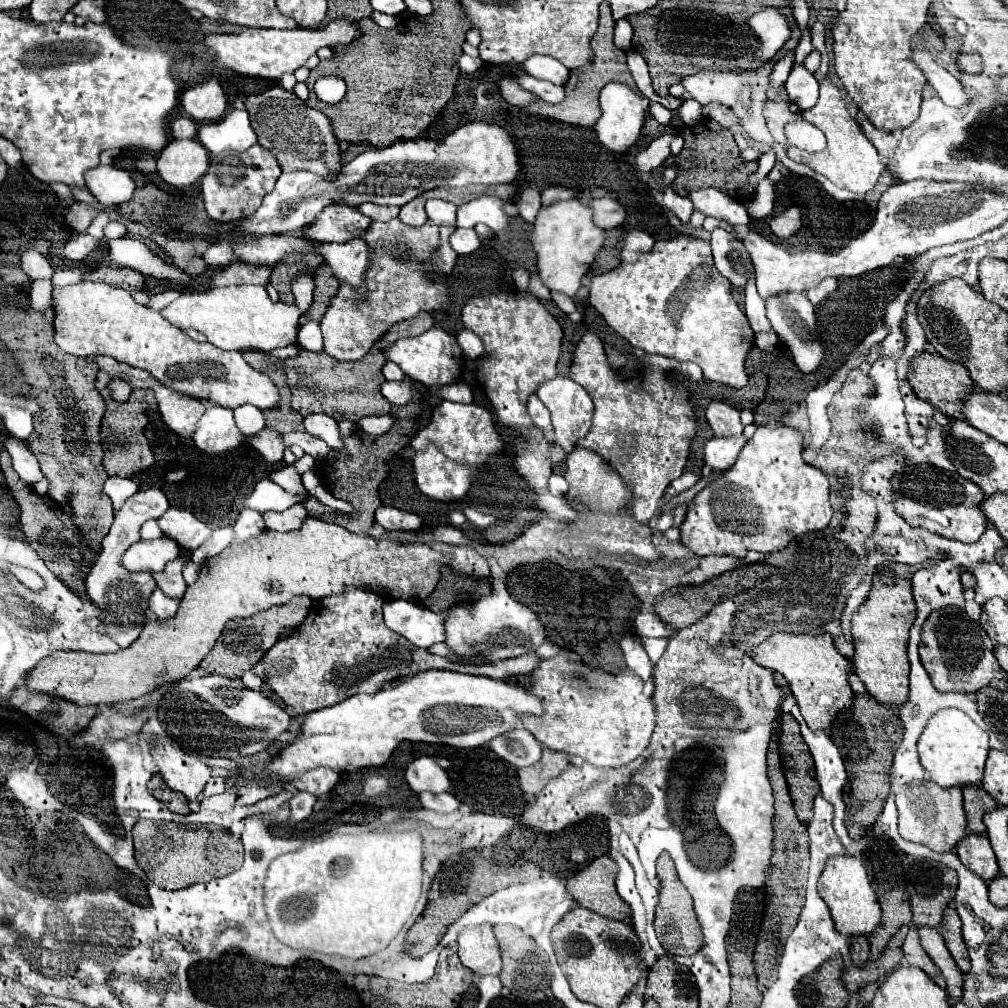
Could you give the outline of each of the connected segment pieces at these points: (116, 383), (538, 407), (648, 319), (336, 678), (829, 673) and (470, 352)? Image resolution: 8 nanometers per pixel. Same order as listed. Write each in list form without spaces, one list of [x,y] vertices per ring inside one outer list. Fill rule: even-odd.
[[[113,379],[113,381],[109,383],[109,389],[111,389],[111,393],[113,393],[113,399],[117,399],[117,401],[127,401],[129,395],[131,395],[129,383],[125,383],[125,381],[121,381],[121,379]]]
[[[533,393],[527,401],[527,411],[533,419],[533,423],[545,433],[547,439],[553,437],[553,427],[551,427],[551,417],[549,417],[549,411],[543,407],[543,403],[539,401],[539,397]]]
[[[675,235],[665,241],[657,241],[653,251],[641,255],[637,263],[621,263],[613,271],[593,277],[589,303],[603,315],[607,325],[625,337],[633,347],[677,361],[693,361],[703,369],[703,377],[707,381],[743,389],[749,381],[745,373],[745,359],[753,347],[755,331],[733,299],[731,289],[733,285],[713,265],[709,241],[693,235]]]
[[[353,587],[343,595],[313,601],[307,619],[297,627],[297,631],[285,639],[279,639],[265,653],[265,657],[253,665],[251,671],[259,675],[287,707],[291,707],[293,715],[307,715],[311,711],[335,705],[351,695],[379,691],[387,683],[395,683],[419,671],[450,670],[504,679],[511,675],[527,675],[539,659],[535,653],[527,653],[499,663],[451,663],[445,657],[431,655],[427,649],[411,645],[405,637],[385,627],[381,605],[383,599],[379,595],[357,591]]]
[[[777,631],[757,647],[749,651],[749,657],[775,673],[781,673],[789,683],[789,689],[801,709],[805,723],[811,729],[831,729],[837,711],[849,709],[853,691],[847,683],[849,659],[845,659],[833,645],[831,635],[805,635],[805,633],[785,633]]]
[[[461,329],[461,333],[457,335],[457,341],[467,359],[479,359],[485,355],[485,347],[481,339],[475,333],[471,333],[469,329]]]

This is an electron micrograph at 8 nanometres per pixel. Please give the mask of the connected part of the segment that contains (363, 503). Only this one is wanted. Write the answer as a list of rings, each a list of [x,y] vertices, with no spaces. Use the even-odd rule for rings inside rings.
[[[407,403],[403,407],[393,405],[391,415],[395,417],[395,421],[393,421],[393,427],[387,433],[375,437],[375,435],[369,435],[369,433],[357,429],[349,437],[343,439],[343,449],[341,451],[331,451],[329,449],[329,455],[323,461],[319,461],[317,475],[319,475],[319,481],[323,483],[323,487],[333,497],[339,497],[339,499],[351,503],[353,509],[355,509],[355,513],[345,513],[345,515],[335,515],[335,517],[319,515],[321,521],[337,523],[337,525],[341,525],[341,527],[345,527],[347,531],[353,531],[353,533],[365,533],[375,523],[373,513],[381,505],[378,493],[379,486],[388,475],[392,458],[398,455],[400,448],[410,444],[411,436],[416,433],[419,407],[415,403],[413,405]]]

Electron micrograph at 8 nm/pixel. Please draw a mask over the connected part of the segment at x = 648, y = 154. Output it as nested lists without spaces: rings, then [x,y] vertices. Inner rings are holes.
[[[665,127],[665,135],[661,135],[659,139],[655,139],[647,149],[635,153],[635,167],[637,167],[639,171],[643,171],[645,175],[649,175],[655,167],[663,165],[663,161],[671,155],[671,151],[669,151],[669,141],[671,141],[675,135],[677,135],[677,133],[673,133],[673,127]]]

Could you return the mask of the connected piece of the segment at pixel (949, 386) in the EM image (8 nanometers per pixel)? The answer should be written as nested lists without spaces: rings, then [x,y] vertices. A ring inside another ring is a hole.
[[[921,351],[911,359],[909,369],[907,369],[907,379],[913,387],[913,391],[917,393],[917,397],[921,397],[923,401],[929,401],[931,405],[939,407],[947,417],[963,419],[959,403],[965,395],[971,393],[971,385],[973,385],[971,377],[969,377],[969,371],[965,371],[965,367],[961,367],[961,365],[953,363],[951,359],[945,359],[941,355]]]

